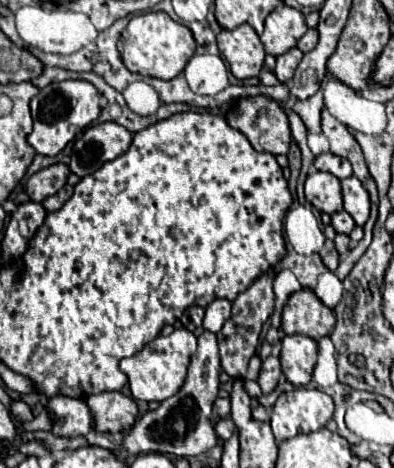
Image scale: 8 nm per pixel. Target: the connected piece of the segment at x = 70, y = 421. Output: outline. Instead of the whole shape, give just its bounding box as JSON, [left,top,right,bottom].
[48,395,94,437]

